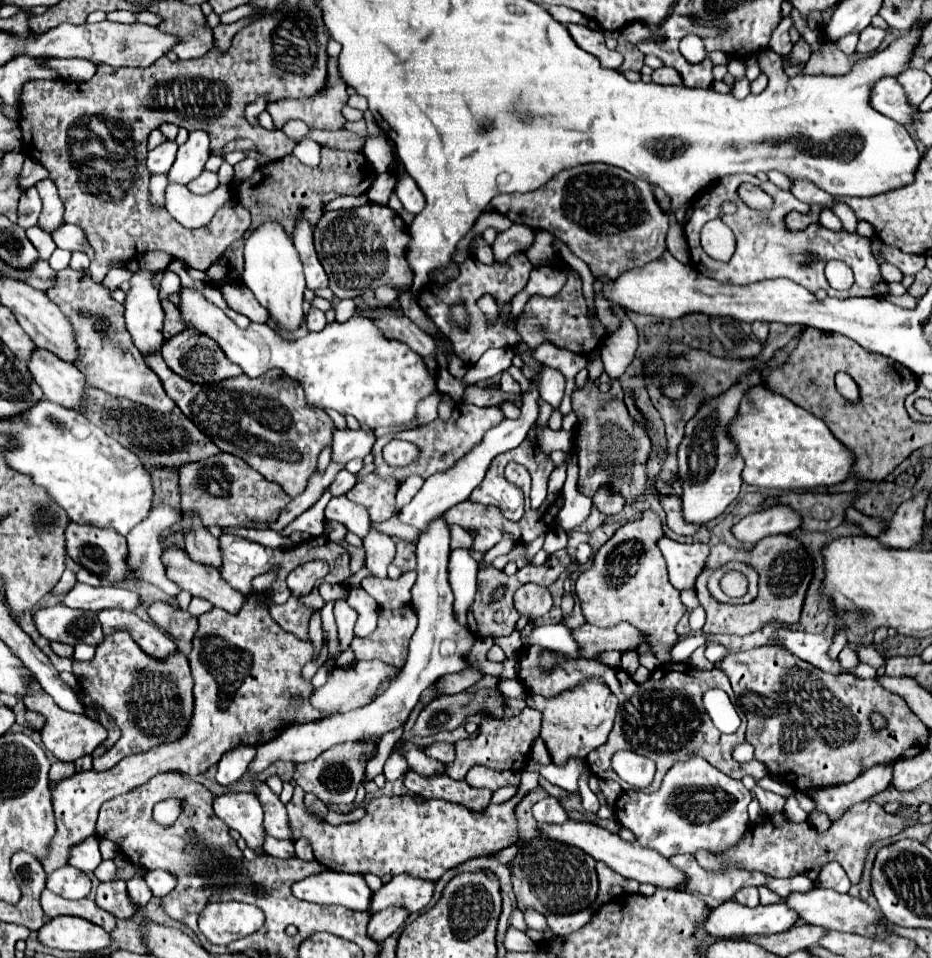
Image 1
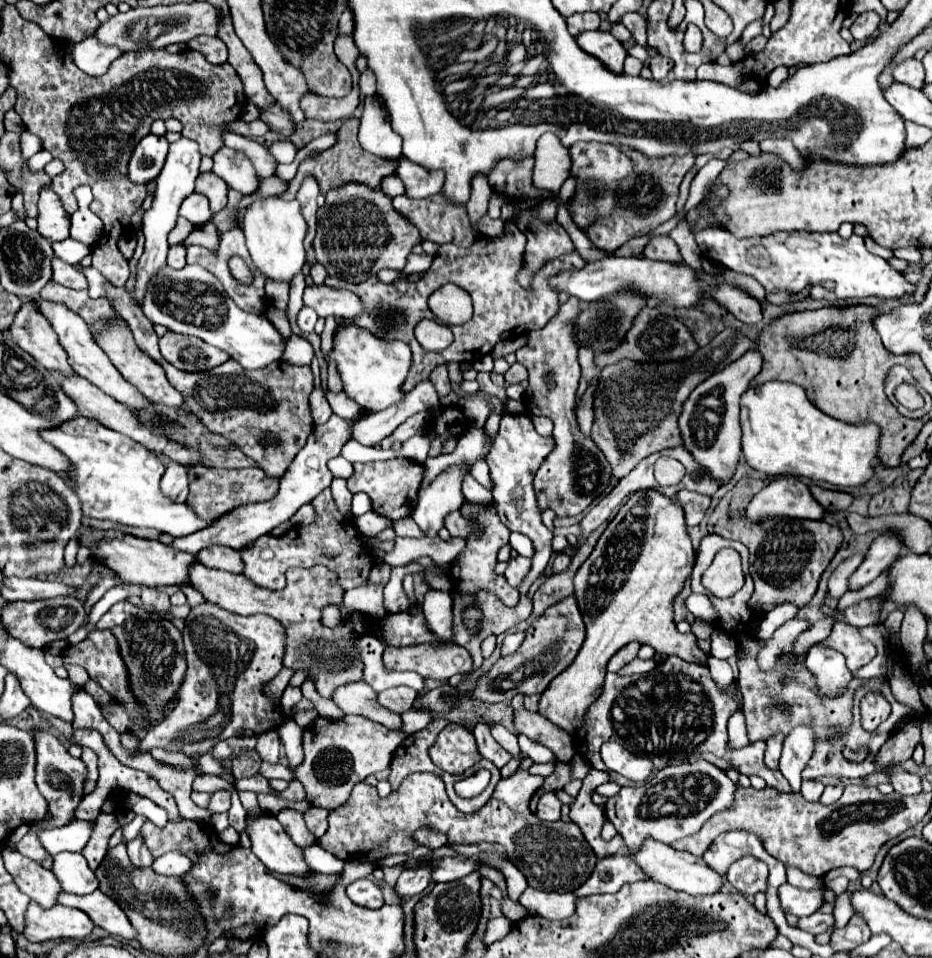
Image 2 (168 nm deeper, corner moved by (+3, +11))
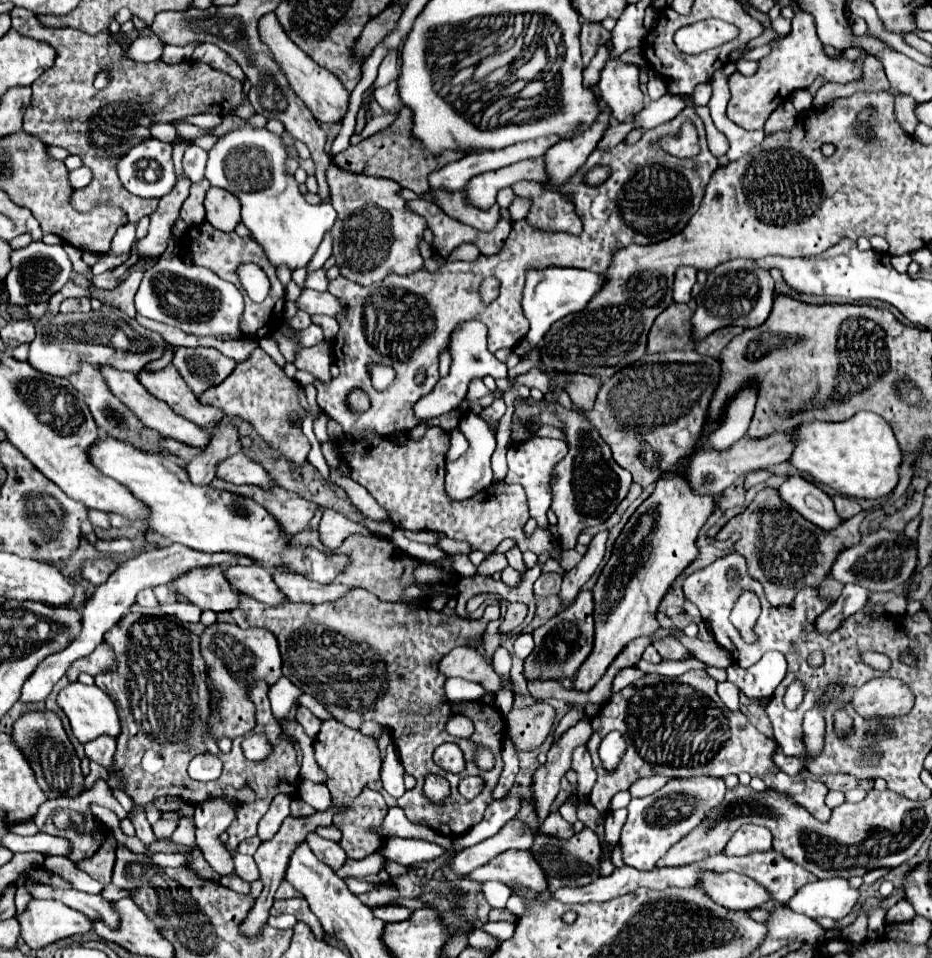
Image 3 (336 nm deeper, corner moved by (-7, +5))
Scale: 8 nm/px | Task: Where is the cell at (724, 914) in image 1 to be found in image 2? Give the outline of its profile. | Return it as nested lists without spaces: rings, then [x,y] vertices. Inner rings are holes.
[[[783,884],[779,888],[779,898],[781,898],[783,912],[795,914],[795,916],[809,916],[825,904],[825,896],[823,896],[821,888],[803,890],[803,888],[797,888],[791,884]]]

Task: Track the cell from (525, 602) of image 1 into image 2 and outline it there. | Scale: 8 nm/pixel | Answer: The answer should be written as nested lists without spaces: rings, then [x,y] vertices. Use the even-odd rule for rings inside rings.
[[[523,556],[509,558],[509,560],[507,560],[505,578],[507,578],[507,582],[509,582],[513,588],[517,588],[517,584],[521,584],[521,580],[525,578],[525,572],[529,570],[529,564],[531,564],[531,560],[529,560],[529,558],[523,558]]]

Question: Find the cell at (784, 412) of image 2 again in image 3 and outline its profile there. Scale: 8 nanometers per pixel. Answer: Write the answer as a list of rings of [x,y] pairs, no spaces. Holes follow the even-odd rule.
[[[859,412],[843,422],[807,422],[785,434],[795,444],[789,464],[843,496],[883,498],[899,482],[901,450],[891,426],[875,412]]]

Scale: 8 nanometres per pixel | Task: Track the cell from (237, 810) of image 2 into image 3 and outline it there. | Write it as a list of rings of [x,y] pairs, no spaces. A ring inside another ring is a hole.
[[[235,852],[235,854],[233,854],[233,862],[235,862],[235,872],[237,872],[237,876],[243,878],[245,882],[253,882],[253,880],[259,878],[259,870],[257,870],[257,866],[255,866],[253,856]]]

